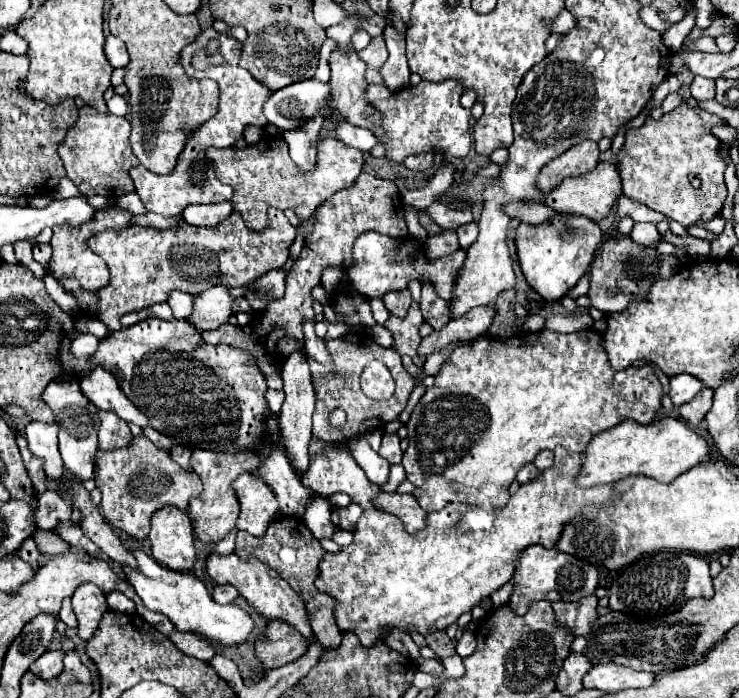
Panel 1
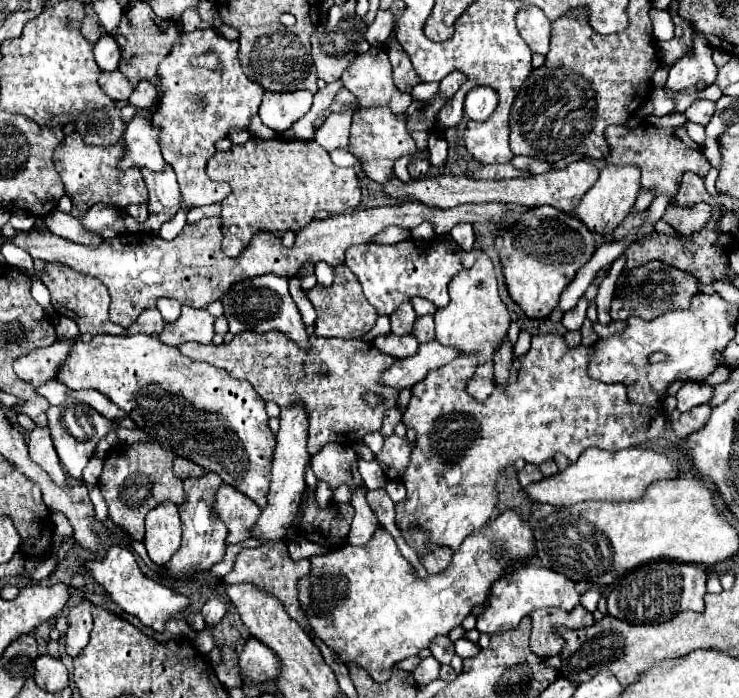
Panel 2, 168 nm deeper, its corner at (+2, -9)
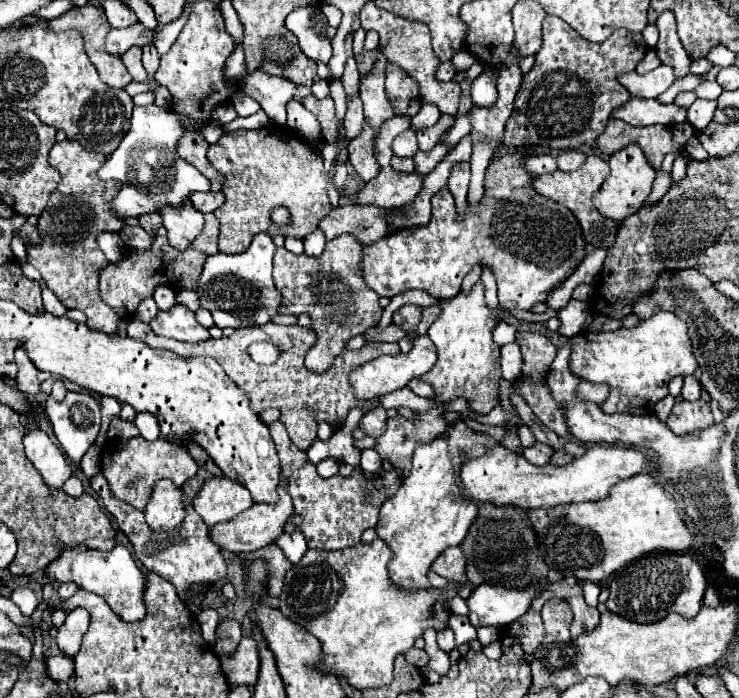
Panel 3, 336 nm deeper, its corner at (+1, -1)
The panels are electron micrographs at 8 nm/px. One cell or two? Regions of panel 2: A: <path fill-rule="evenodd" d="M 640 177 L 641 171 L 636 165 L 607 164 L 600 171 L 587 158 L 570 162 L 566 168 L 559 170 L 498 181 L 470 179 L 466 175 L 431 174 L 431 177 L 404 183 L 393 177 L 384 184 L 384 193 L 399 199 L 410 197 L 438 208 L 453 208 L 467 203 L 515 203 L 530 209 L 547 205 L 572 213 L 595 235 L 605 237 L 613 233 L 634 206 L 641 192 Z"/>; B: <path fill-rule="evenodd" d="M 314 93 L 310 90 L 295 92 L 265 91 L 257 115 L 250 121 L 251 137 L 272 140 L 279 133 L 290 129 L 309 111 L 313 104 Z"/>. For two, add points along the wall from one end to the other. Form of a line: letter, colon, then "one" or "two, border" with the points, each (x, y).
A: two, border (600, 171), (598, 177), (581, 196), (572, 212)
B: two, border (256, 115), (266, 125), (277, 134)

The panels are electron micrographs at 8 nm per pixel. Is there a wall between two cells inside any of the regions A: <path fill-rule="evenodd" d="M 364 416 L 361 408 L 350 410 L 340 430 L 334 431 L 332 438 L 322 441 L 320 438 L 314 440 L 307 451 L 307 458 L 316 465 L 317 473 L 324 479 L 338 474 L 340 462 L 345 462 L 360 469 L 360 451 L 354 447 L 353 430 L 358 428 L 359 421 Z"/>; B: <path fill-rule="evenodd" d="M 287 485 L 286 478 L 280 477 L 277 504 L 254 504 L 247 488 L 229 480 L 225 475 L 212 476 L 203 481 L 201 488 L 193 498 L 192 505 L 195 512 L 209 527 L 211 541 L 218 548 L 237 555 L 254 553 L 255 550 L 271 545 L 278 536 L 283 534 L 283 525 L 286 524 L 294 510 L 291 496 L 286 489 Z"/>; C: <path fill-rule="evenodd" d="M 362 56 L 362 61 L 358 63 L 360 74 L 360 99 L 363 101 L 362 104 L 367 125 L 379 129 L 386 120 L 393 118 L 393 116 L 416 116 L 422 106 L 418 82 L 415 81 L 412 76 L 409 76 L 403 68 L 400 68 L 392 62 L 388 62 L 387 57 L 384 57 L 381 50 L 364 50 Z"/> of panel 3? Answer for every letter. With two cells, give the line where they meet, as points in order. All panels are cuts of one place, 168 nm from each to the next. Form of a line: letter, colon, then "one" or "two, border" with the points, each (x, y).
A: two, border (341, 461), (330, 456), (321, 459), (315, 464)
B: two, border (253, 502), (249, 508), (209, 527)
C: two, border (388, 62), (385, 66), (384, 89), (387, 101), (395, 115)

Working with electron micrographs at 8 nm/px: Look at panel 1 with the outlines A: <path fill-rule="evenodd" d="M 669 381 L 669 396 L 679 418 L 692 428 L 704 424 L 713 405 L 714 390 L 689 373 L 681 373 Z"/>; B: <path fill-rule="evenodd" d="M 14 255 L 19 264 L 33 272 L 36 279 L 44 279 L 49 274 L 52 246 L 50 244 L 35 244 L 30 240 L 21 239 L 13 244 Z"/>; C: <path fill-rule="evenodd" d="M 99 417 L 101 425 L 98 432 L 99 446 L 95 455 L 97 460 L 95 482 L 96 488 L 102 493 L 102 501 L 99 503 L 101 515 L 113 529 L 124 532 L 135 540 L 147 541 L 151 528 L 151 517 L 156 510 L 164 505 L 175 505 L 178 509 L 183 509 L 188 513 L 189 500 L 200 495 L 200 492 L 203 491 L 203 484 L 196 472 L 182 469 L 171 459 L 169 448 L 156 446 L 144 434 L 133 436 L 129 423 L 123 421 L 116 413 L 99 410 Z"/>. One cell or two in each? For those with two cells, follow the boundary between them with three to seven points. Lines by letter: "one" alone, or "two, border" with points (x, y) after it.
A: two, border (706, 388), (700, 390), (690, 400), (680, 404), (675, 409)
B: two, border (33, 243), (33, 257), (48, 269)
C: two, border (133, 436), (123, 447), (111, 448), (109, 450), (98, 449)

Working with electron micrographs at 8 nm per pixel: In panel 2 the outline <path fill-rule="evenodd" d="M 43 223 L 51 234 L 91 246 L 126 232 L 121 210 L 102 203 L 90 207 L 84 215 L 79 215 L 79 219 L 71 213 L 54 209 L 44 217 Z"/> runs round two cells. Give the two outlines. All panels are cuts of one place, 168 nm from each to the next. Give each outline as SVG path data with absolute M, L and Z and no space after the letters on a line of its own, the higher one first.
M102 203L95 204L84 215L79 215L79 225L85 231L95 233L105 240L126 232L121 210Z
M57 209L44 217L43 223L51 234L73 240L77 244L96 246L103 240L101 236L82 229L79 219L72 216L71 213L61 212Z

